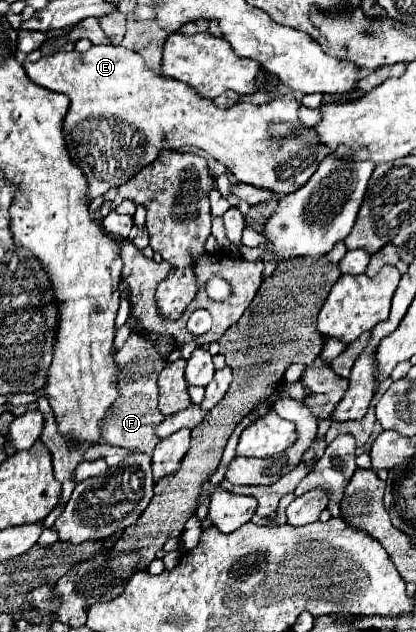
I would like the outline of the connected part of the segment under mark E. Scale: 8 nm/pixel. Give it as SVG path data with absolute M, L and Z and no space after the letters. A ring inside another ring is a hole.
M92 45L86 53L58 51L52 55L44 55L38 61L24 61L24 69L36 85L50 91L60 91L70 97L62 131L70 159L82 169L84 177L88 179L88 201L94 201L108 189L126 183L130 177L134 177L134 173L150 165L158 157L160 149L180 149L186 145L200 147L208 155L224 163L240 183L270 189L272 193L282 195L298 191L314 175L320 161L330 155L330 149L326 149L326 145L318 147L318 137L314 137L310 129L298 127L298 133L294 137L280 137L272 131L272 127L278 123L300 123L300 103L292 93L278 95L262 105L236 103L228 109L218 109L210 99L198 97L198 93L194 93L190 85L156 75L138 53L116 45Z

